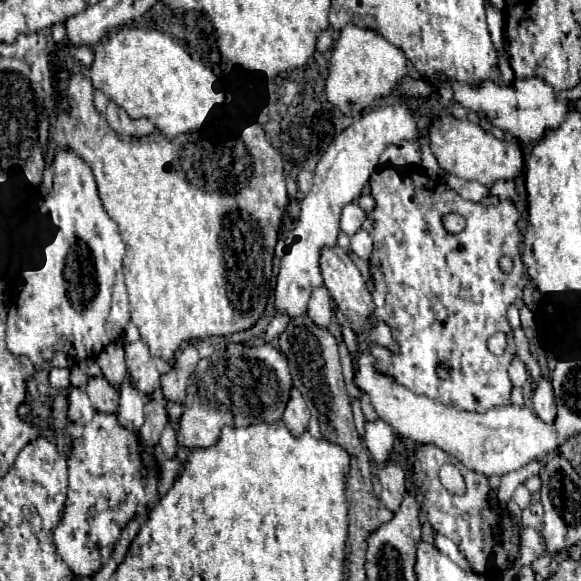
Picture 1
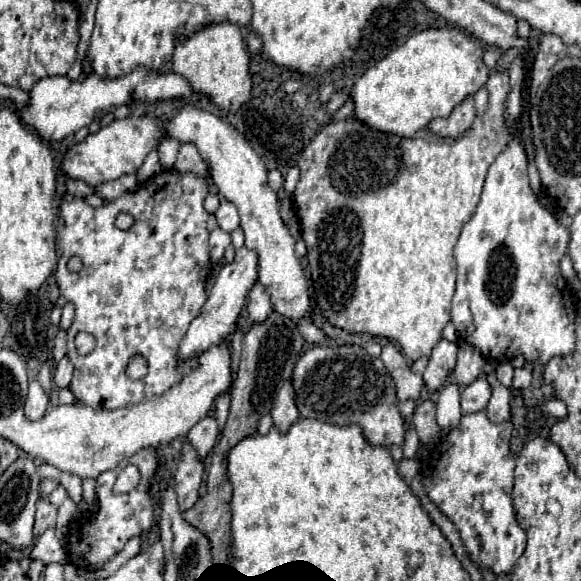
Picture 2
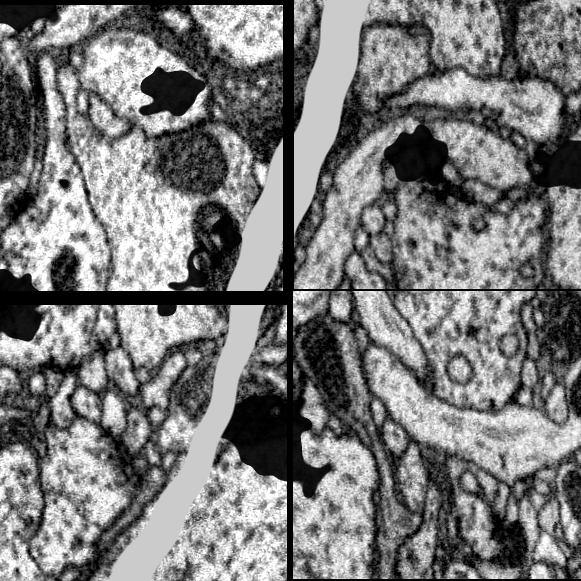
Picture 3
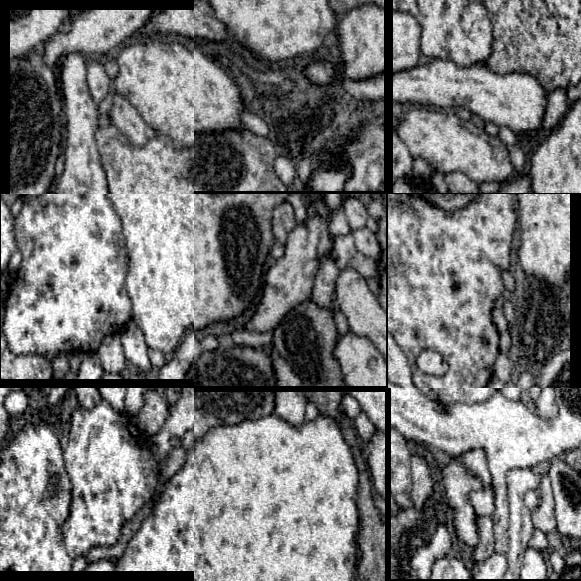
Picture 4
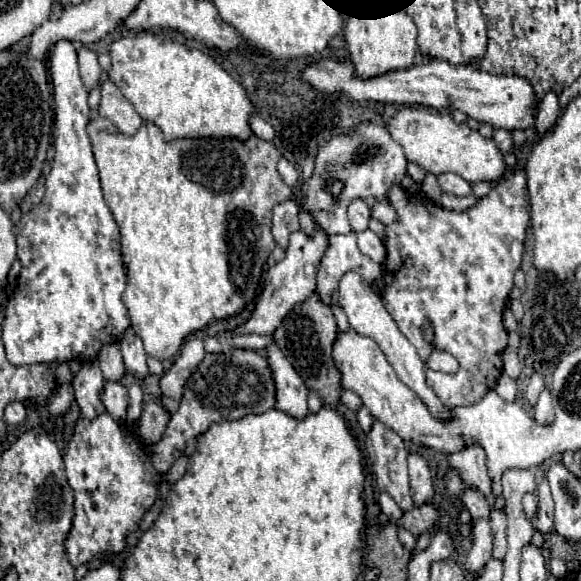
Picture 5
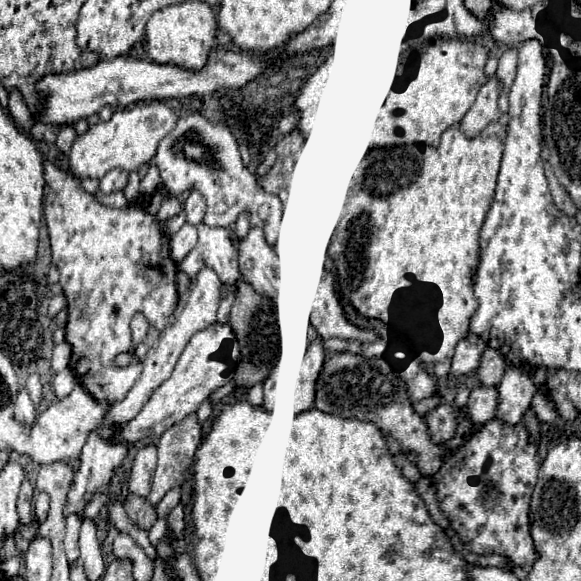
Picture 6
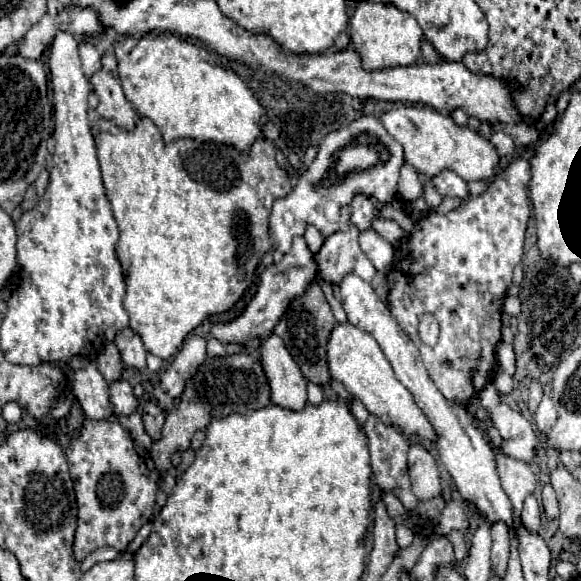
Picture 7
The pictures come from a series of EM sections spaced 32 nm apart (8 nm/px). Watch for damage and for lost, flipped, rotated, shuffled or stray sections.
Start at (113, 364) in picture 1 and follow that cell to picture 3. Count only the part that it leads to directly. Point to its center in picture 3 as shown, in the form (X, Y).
(91, 373)

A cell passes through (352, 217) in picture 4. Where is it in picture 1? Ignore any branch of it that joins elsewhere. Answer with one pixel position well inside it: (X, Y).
(352, 216)

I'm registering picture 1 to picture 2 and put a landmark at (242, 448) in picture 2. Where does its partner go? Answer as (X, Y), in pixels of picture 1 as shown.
(338, 448)

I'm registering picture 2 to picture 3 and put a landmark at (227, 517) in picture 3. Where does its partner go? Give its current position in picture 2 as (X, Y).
(361, 498)

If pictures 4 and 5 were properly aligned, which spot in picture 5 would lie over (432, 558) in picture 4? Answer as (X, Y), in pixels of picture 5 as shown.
(429, 560)

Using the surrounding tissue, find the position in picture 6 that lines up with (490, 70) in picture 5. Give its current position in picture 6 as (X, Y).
(74, 66)

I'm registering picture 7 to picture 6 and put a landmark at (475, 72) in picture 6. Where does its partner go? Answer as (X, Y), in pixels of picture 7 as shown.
(124, 67)

